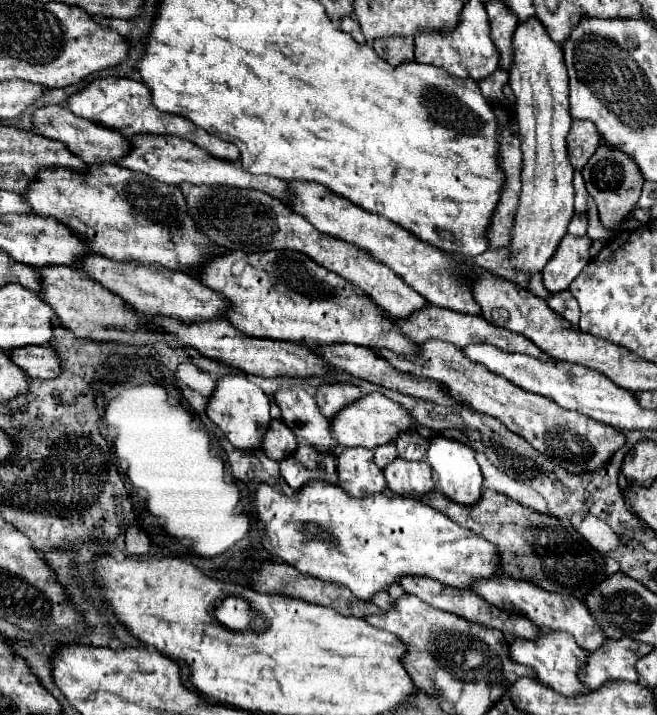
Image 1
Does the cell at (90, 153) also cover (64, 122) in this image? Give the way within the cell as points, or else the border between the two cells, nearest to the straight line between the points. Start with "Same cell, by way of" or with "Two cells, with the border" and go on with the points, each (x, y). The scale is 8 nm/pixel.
Same cell, by way of (76, 143)

